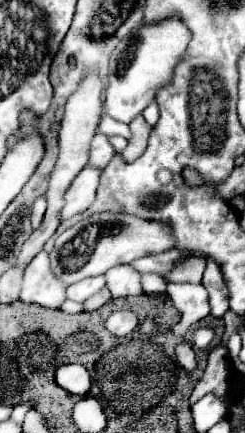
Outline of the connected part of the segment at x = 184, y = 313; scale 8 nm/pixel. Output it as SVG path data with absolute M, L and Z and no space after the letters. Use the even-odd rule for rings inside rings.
M169 283L166 293L171 297L173 305L181 311L181 320L167 333L175 337L183 337L191 325L209 315L207 293L201 283Z

